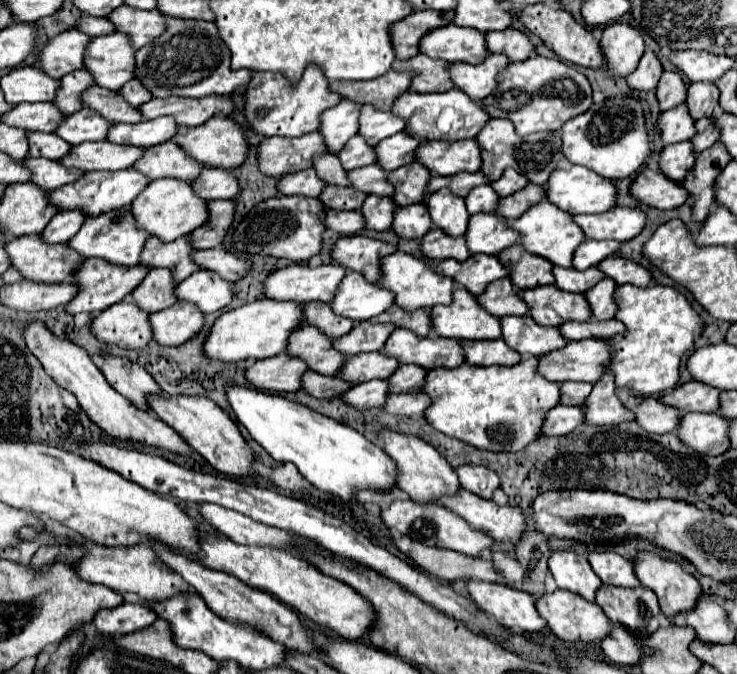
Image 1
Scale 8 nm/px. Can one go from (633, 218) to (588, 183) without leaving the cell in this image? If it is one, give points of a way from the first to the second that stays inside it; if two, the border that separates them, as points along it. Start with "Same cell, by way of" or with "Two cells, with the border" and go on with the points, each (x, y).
Two cells, with the border (573, 216), (580, 214), (604, 213), (613, 210), (616, 206)

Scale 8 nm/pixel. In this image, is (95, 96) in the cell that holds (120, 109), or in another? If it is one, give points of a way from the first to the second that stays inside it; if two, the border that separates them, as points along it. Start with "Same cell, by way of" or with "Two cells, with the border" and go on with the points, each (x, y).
Same cell, by way of (104, 100)

